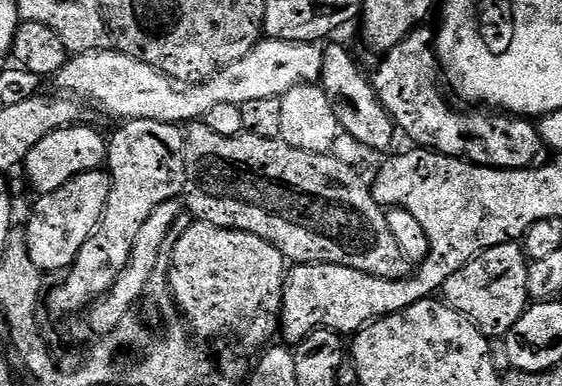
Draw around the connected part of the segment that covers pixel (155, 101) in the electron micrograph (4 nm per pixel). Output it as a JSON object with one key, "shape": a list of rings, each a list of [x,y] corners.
{"shape":[[[264,37],[241,60],[233,60],[225,68],[216,72],[204,82],[178,82],[175,78],[165,76],[157,68],[123,53],[118,48],[90,50],[68,57],[66,64],[55,75],[56,91],[72,98],[78,98],[92,107],[100,106],[107,114],[118,120],[161,120],[176,124],[190,124],[206,119],[216,104],[233,104],[241,106],[249,100],[269,100],[282,96],[298,85],[318,83],[323,76],[323,46],[313,42],[286,42],[276,38]]]}

